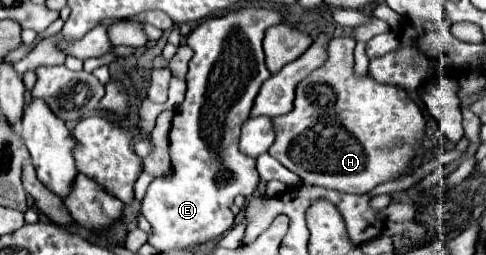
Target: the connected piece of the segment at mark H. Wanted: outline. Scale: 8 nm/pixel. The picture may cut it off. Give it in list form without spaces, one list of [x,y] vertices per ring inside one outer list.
[[[350,37],[330,41],[328,61],[298,83],[292,111],[272,117],[276,141],[268,153],[308,185],[320,185],[342,193],[368,193],[376,185],[394,181],[408,171],[422,147],[426,119],[404,89],[376,83],[368,75],[362,79],[354,77],[354,45],[356,41]]]

